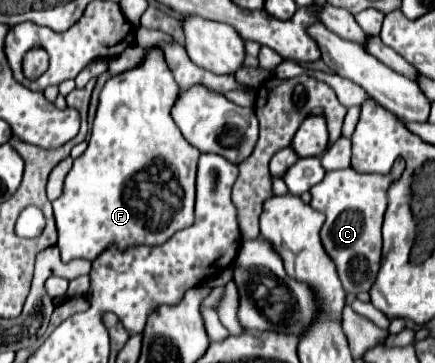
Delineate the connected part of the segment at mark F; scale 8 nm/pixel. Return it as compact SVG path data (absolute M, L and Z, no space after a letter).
M150 46L136 68L126 70L104 84L88 148L80 158L74 160L72 170L64 180L62 196L54 200L58 248L64 262L70 262L72 258L94 260L110 244L118 244L120 248L136 244L162 244L174 232L194 222L194 180L200 150L182 138L180 128L170 116L170 108L178 92L180 88L176 86L174 74L158 46Z

